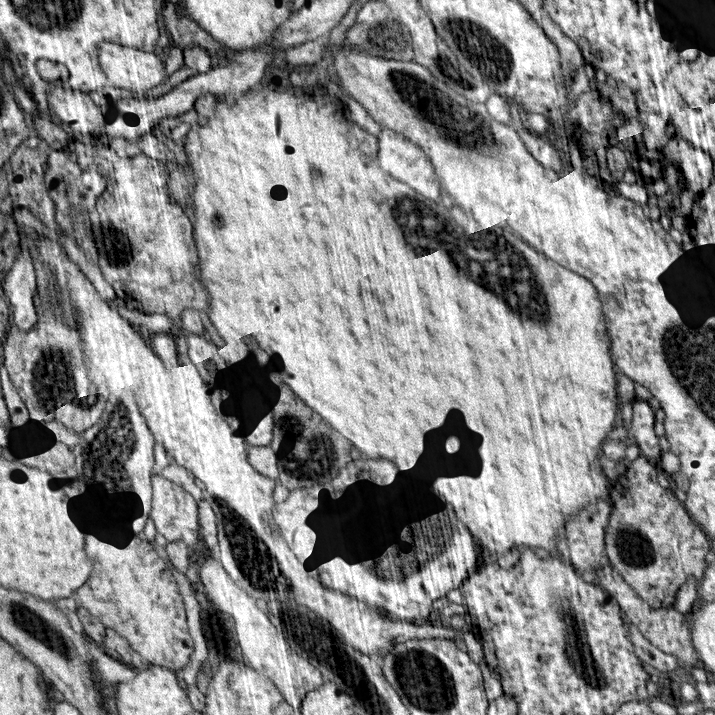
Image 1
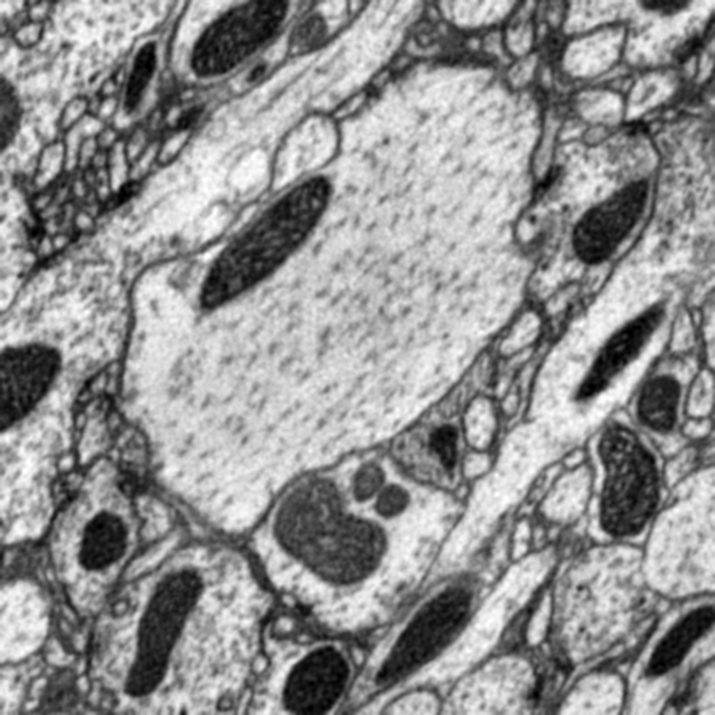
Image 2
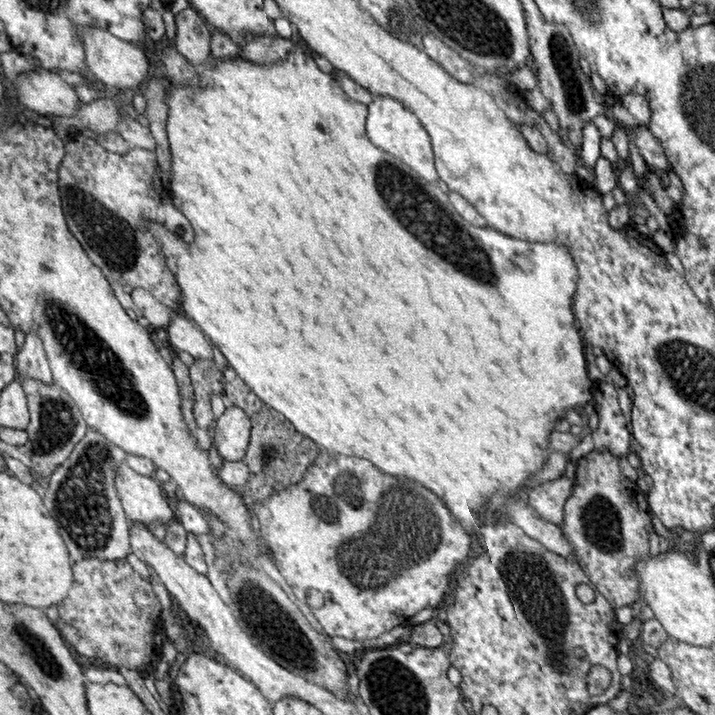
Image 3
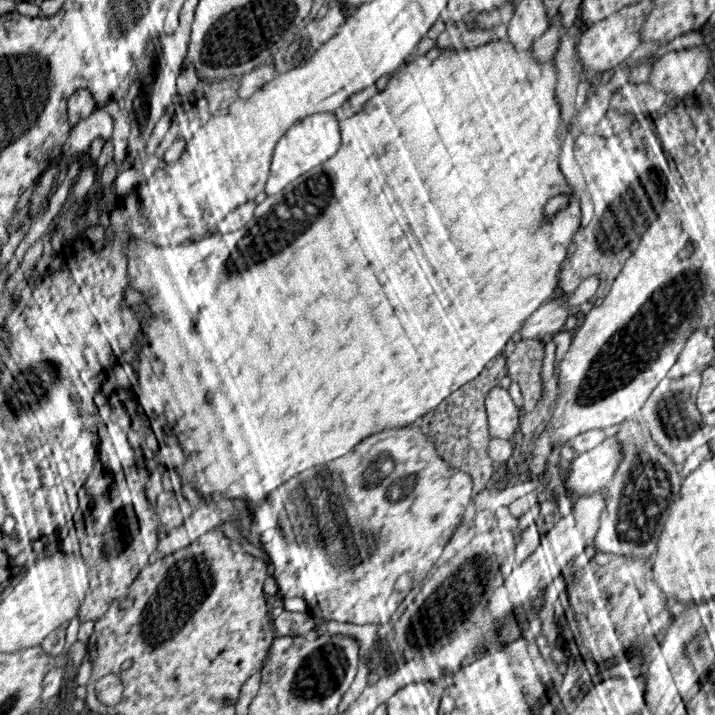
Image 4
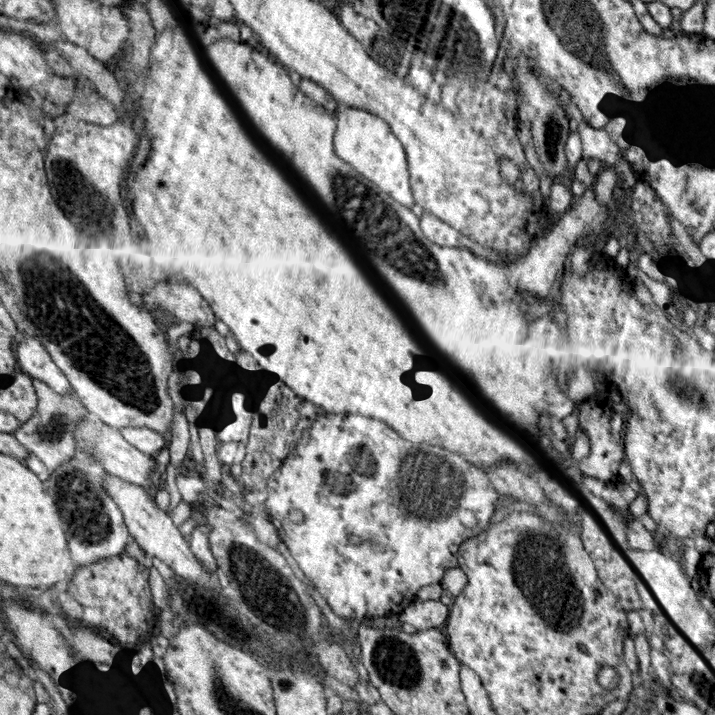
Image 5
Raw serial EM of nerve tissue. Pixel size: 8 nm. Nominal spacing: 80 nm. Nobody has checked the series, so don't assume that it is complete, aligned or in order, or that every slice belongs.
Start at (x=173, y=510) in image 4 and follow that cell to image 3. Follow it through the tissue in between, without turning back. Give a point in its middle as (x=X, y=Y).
(x=549, y=499)

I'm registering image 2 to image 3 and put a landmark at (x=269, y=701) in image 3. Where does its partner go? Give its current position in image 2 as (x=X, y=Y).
(x=450, y=690)

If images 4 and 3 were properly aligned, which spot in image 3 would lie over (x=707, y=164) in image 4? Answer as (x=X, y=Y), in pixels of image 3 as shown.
(x=14, y=178)

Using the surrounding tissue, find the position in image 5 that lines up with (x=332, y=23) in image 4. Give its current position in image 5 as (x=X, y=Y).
(x=350, y=17)

